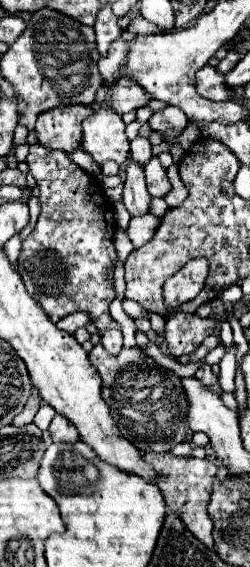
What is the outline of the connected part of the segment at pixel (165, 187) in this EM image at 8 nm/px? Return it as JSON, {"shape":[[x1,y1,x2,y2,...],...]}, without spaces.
{"shape":[[153,157,147,165,145,165,145,177,147,177,147,189,153,197,163,197,167,195,167,191,171,189,171,183,167,179,167,173,163,169,163,165,159,163,157,157]]}

